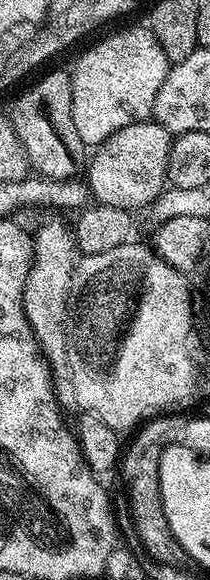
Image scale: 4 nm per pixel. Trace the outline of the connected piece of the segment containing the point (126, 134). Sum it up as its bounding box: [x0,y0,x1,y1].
[86,121,173,211]

